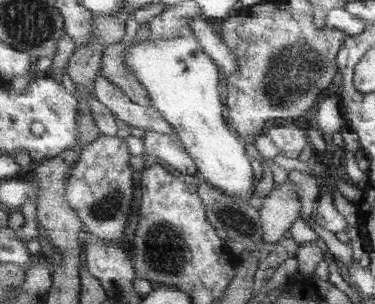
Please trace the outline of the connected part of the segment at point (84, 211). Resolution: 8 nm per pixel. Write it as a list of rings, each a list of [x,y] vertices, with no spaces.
[[[101,135],[80,153],[66,183],[68,204],[84,222],[83,231],[94,233],[126,250],[128,235],[124,230],[134,204],[134,170],[130,166],[130,156],[130,148],[123,139]]]

